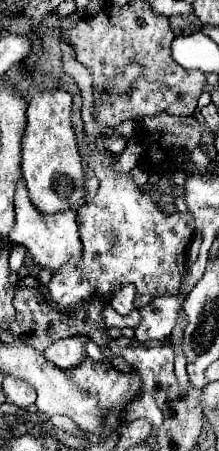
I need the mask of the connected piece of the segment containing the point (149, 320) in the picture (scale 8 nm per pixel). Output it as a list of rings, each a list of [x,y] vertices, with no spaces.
[[[158,296],[148,306],[140,308],[142,324],[136,328],[136,340],[166,342],[178,318],[180,296]]]

